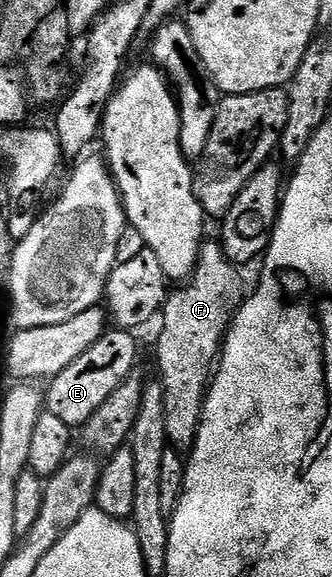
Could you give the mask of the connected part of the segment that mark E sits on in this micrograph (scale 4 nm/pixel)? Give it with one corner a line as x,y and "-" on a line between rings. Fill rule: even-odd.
130,331
115,332
103,333
96,344
88,347
88,351
84,351
84,355
76,359
76,363
69,364
64,371
49,378
50,390
45,390
44,405
52,415
64,419
64,423
72,427
83,426
120,387
129,373
136,369
140,346
134,341

